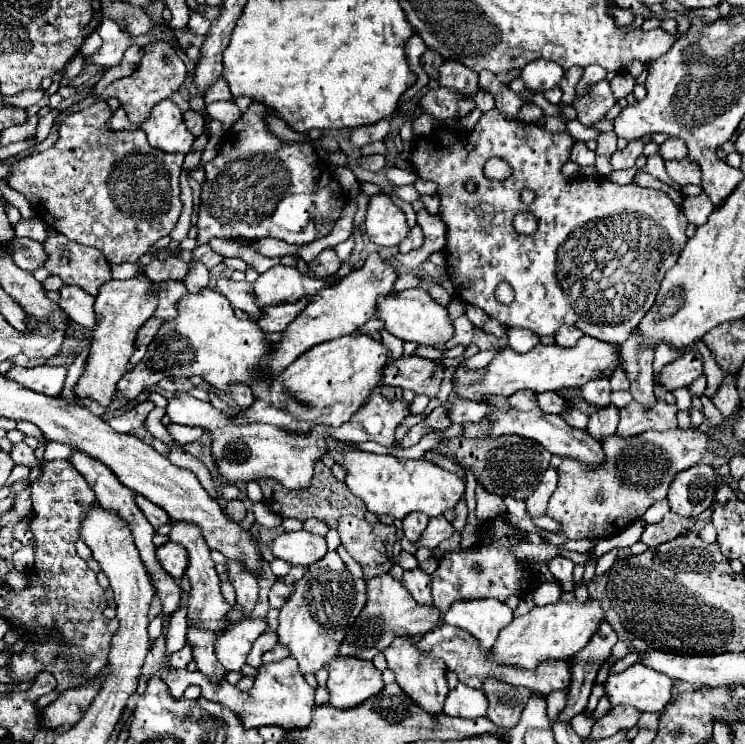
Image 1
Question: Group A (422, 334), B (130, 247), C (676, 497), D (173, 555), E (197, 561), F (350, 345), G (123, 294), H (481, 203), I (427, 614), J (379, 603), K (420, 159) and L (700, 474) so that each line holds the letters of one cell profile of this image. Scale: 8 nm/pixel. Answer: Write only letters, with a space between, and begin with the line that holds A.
A
B
C L
D
E
F
G
H K
I J

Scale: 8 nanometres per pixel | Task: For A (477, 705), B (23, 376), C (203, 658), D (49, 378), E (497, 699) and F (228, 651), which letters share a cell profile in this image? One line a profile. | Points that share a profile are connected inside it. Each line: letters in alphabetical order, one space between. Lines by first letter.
A
B D
C
E
F

